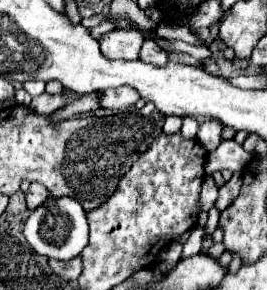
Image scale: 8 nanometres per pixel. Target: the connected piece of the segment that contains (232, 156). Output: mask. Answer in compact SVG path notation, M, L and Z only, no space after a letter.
M223 141L209 157L205 163L205 171L207 175L211 175L213 171L221 171L221 169L231 169L231 171L243 171L249 163L251 163L251 155L237 145L235 141Z

